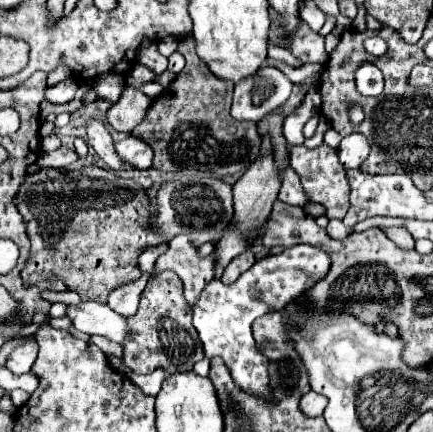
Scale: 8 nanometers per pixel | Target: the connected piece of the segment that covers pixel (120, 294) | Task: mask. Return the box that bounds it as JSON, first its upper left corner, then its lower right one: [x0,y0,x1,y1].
[109,273,151,317]

